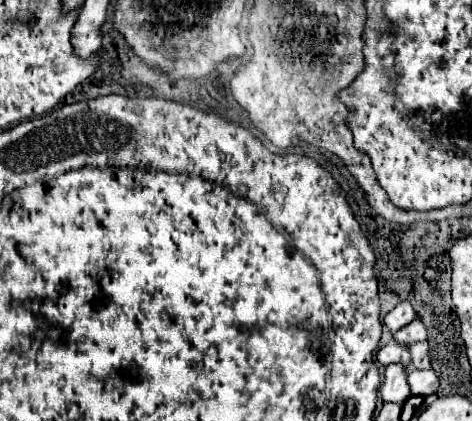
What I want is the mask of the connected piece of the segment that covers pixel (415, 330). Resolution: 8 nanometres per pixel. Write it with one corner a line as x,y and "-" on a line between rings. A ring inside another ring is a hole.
416,317
412,323
408,323
404,329
396,331
394,333
394,339
398,343
404,343
404,345
410,345
414,341
424,341
426,339
426,325
422,323
420,317

